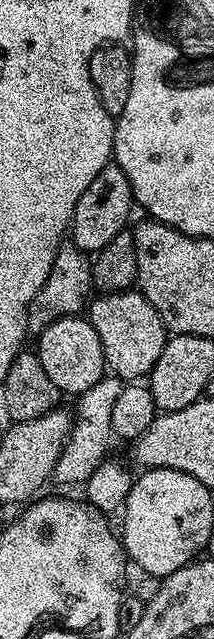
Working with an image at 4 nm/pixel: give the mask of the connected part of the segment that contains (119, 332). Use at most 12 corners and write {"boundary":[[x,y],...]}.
{"boundary":[[139,289],[93,297],[105,367],[151,375],[170,334]]}

